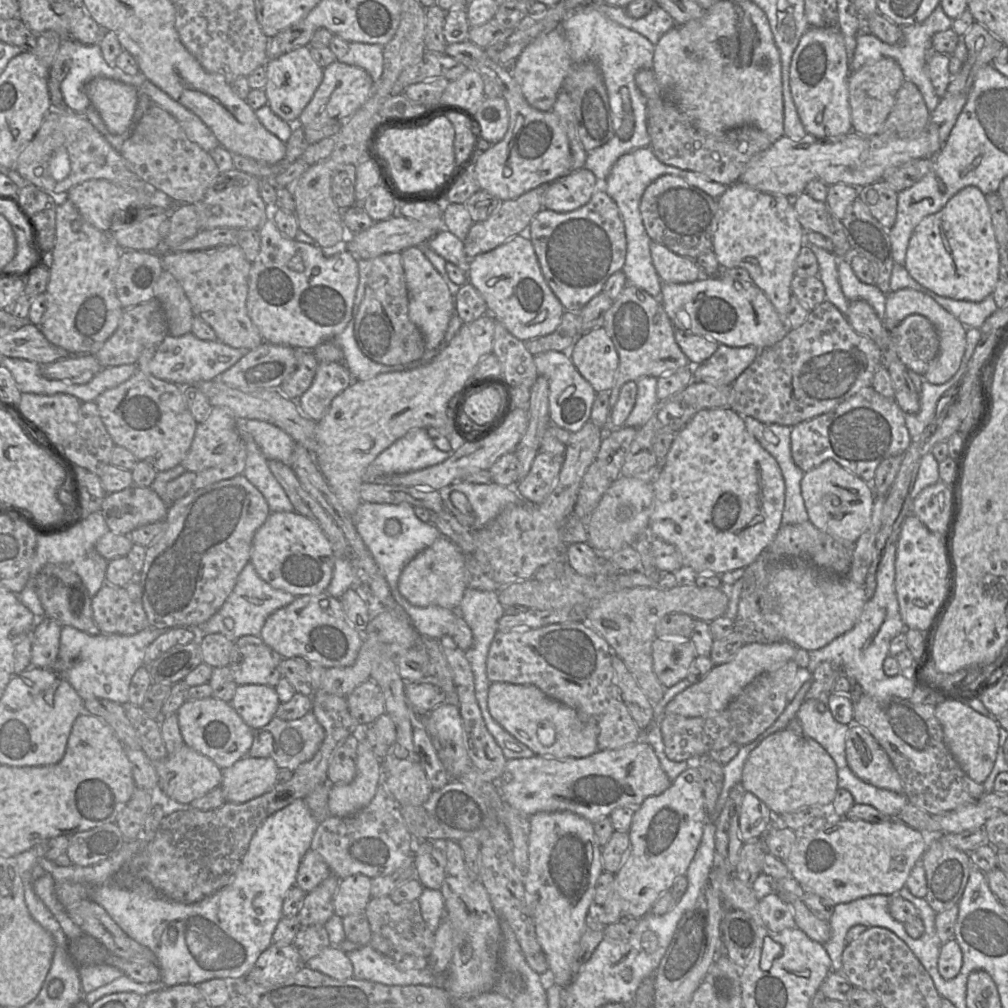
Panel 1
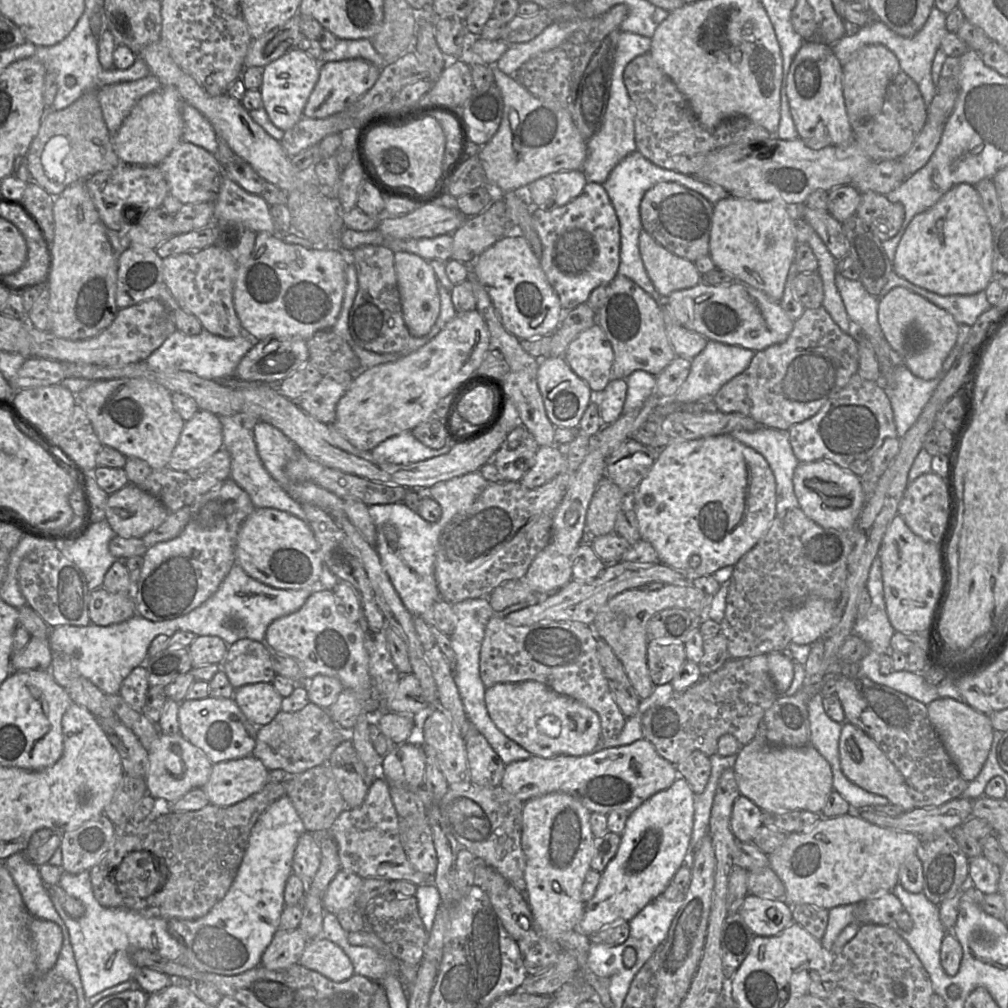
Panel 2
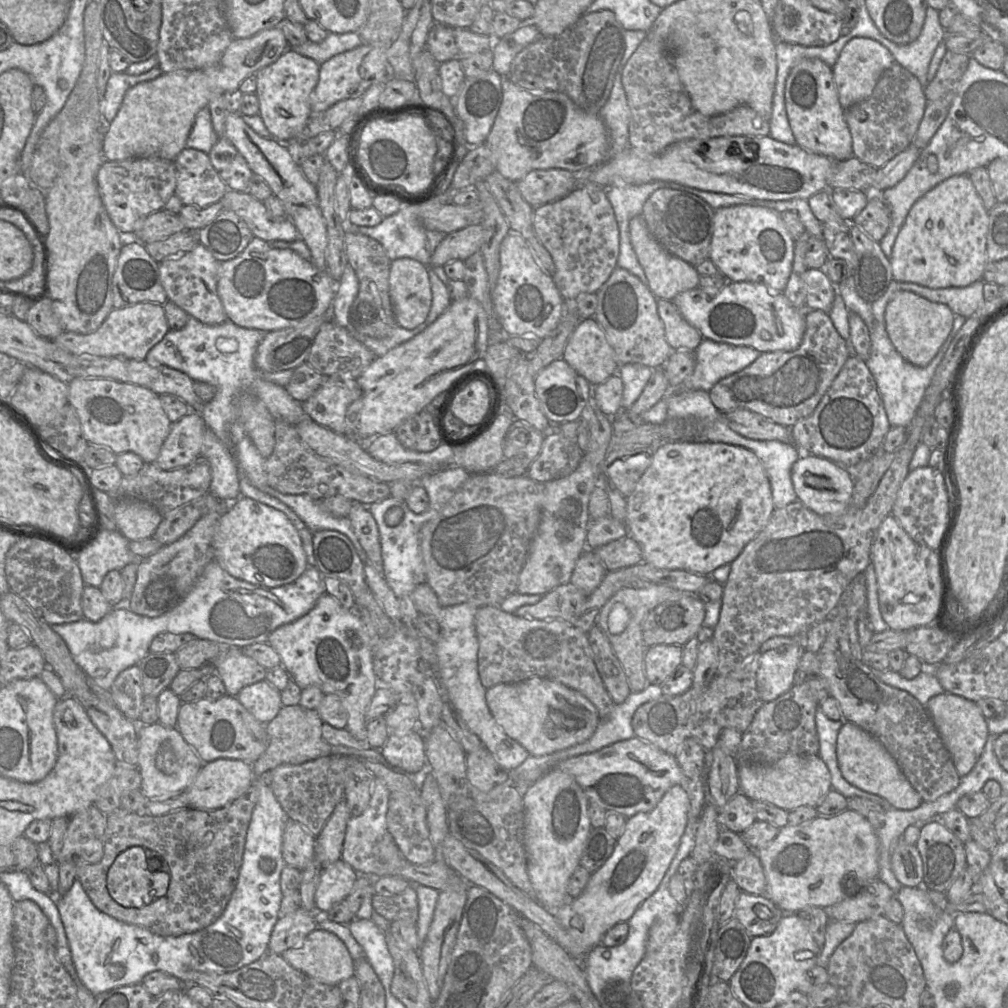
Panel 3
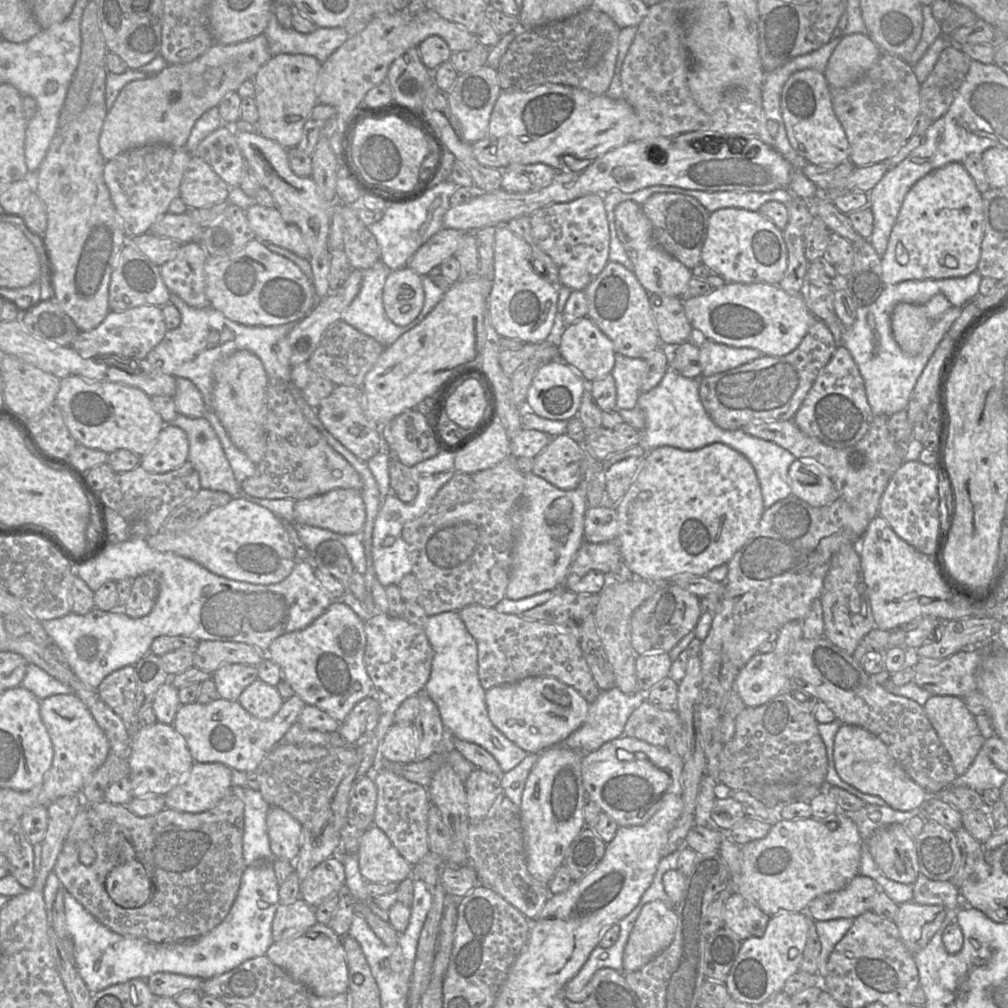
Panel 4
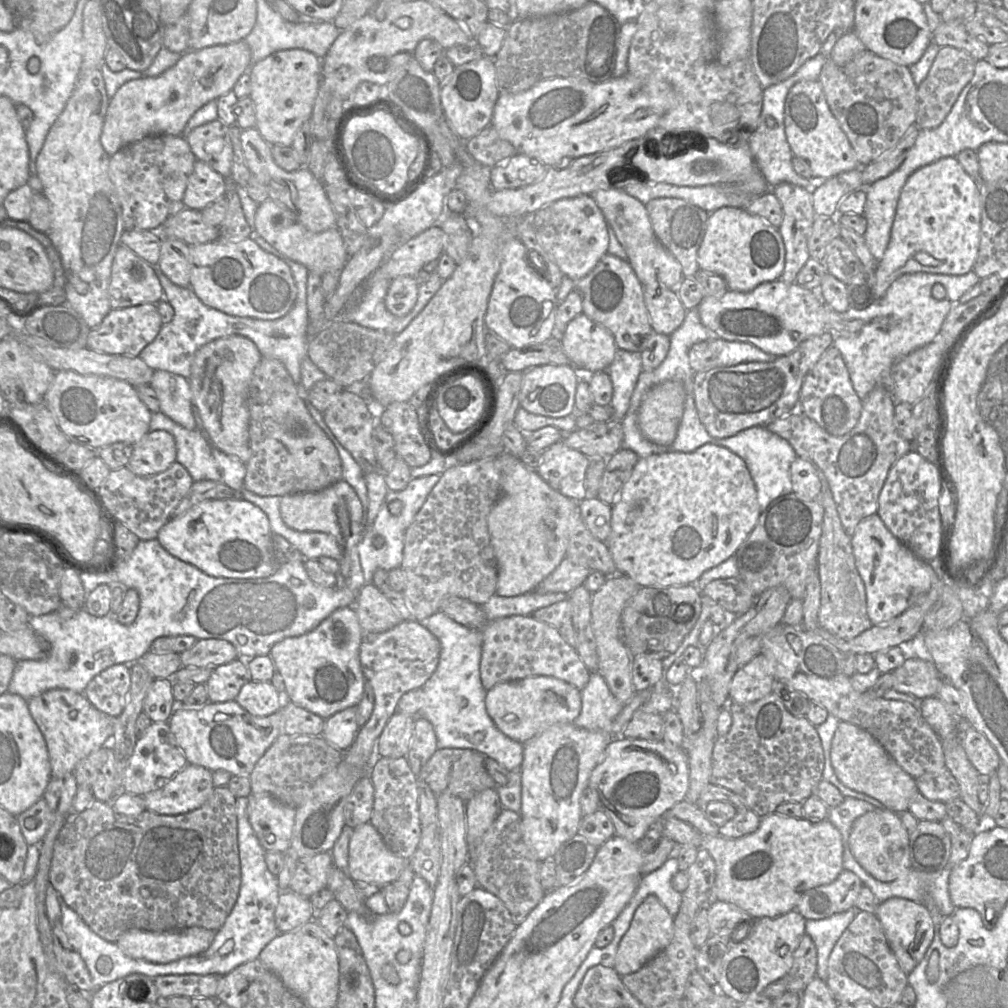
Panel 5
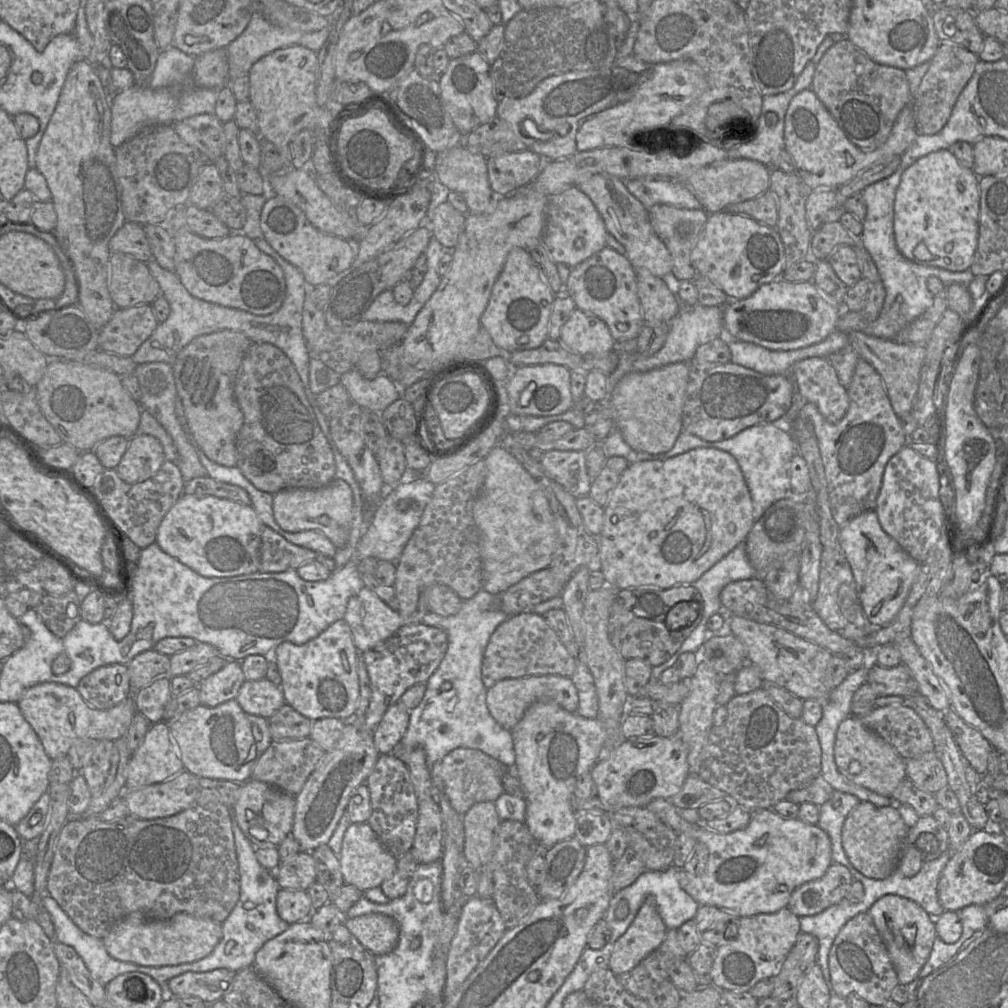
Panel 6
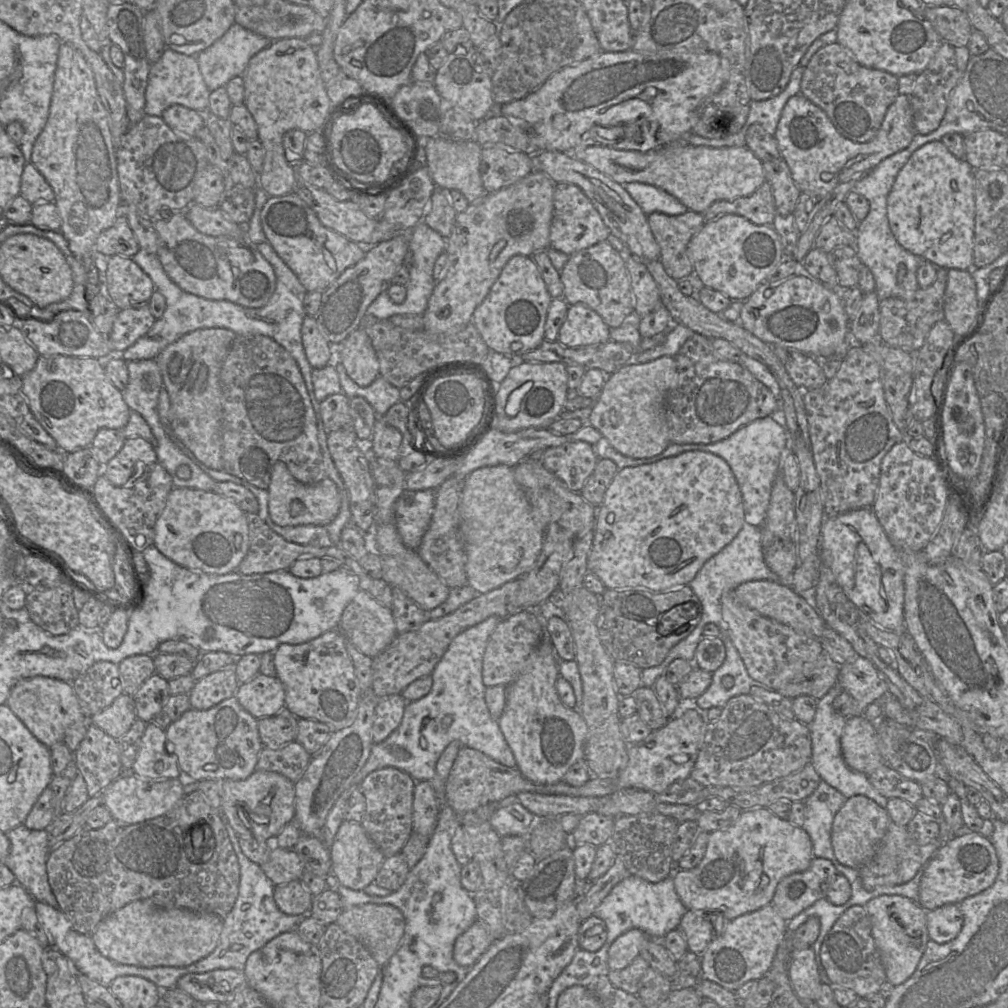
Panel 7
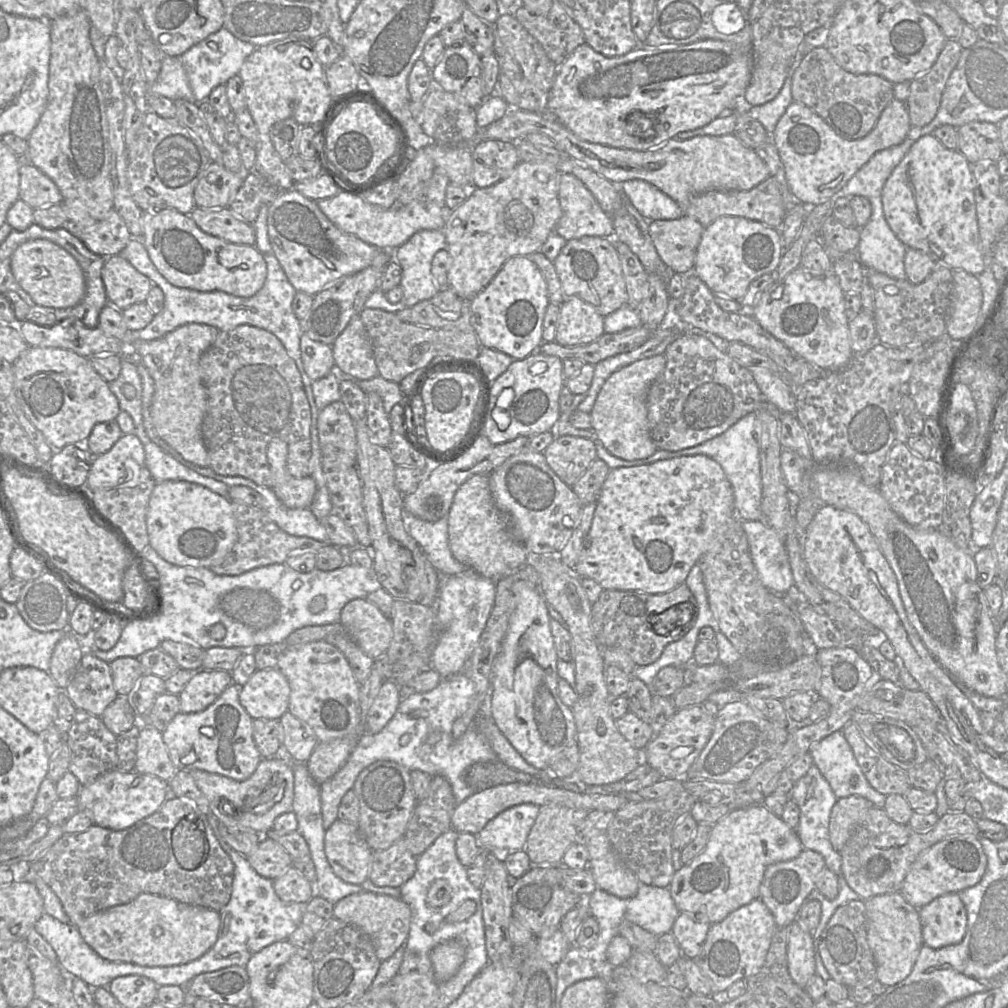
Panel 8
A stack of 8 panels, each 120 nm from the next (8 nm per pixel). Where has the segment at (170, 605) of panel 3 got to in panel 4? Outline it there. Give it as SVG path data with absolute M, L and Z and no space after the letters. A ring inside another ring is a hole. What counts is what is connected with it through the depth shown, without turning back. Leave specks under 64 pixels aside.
M146 573L134 579L132 590L125 605L125 614L141 618L153 609L160 591L157 573Z

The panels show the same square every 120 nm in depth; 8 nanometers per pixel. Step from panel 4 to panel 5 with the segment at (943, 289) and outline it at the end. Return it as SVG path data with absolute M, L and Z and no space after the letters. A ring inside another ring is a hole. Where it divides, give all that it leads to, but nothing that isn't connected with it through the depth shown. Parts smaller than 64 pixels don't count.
M974 271L964 275L945 275L917 272L903 274L888 288L884 297L876 299L869 307L858 310L849 308L840 313L845 321L861 320L863 327L857 336L836 335L834 344L841 353L848 369L853 388L863 400L877 385L887 382L887 376L893 364L916 349L931 343L940 332L941 326L954 304L973 286L979 284L980 278ZM934 284L941 284L947 293L944 300L932 297ZM889 317L889 329L884 331L871 322L874 318Z

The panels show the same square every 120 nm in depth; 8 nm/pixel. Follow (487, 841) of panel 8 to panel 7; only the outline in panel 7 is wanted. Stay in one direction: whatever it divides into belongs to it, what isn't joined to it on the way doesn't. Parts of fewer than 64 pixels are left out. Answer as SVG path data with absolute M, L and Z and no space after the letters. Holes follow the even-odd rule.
M518 800L501 801L492 813L489 822L501 836L528 836L537 817L525 808Z

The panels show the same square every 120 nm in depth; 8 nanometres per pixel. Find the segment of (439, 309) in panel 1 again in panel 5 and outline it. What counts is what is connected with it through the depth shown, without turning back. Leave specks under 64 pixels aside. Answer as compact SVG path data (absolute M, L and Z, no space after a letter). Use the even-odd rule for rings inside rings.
M399 276L391 280L386 297L386 309L397 317L406 316L418 298L419 285L414 277Z

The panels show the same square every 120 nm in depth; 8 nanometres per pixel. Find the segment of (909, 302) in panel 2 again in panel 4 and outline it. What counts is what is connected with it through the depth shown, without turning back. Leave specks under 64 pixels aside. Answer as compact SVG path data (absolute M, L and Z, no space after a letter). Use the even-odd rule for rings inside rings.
M936 294L923 305L897 304L891 315L891 330L901 350L909 356L920 354L928 332L951 306L943 294Z

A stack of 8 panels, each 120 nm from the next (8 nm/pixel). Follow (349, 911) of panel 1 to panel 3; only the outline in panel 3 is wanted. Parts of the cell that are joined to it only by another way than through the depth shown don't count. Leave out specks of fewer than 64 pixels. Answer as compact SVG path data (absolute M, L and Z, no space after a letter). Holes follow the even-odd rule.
M343 859L326 866L315 892L316 912L326 913L336 903L345 900L359 875Z

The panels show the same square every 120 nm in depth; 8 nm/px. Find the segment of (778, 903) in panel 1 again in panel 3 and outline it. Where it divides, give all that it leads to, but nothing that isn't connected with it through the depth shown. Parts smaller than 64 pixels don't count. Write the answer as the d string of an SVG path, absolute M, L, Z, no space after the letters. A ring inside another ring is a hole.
M740 892L735 904L734 917L753 938L771 934L784 914L785 912L766 895Z

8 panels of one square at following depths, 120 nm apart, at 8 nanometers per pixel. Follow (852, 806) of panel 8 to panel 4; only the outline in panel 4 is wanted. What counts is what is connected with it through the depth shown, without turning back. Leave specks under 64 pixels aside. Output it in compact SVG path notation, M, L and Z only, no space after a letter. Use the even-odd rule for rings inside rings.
M905 825L878 828L869 839L868 847L874 862L888 879L914 884L920 870L914 838Z

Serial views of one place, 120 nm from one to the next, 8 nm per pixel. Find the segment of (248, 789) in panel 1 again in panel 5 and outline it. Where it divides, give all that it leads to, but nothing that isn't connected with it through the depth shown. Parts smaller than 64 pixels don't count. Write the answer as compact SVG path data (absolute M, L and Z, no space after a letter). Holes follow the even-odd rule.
M190 765L162 787L143 795L146 810L161 815L179 815L201 807L214 789L213 772Z

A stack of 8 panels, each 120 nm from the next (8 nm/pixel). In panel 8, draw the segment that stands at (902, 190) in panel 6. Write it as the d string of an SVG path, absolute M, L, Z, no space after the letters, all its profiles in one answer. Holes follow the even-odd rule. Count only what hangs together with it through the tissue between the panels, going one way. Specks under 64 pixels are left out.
M932 134L921 136L886 180L882 189L882 205L888 225L906 247L920 250L952 270L962 269L979 275L988 265L981 251L971 165L961 152L946 148Z

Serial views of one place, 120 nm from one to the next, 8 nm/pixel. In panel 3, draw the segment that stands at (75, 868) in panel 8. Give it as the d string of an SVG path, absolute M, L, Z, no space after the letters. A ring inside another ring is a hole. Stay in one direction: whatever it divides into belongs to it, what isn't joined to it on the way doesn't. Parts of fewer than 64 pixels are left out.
M251 784L240 797L215 810L185 807L165 815L151 816L145 810L115 809L106 816L103 857L95 864L75 858L76 879L99 911L120 922L143 927L161 937L177 937L202 930L222 915L235 890L246 834L257 800L258 790ZM132 846L159 853L170 870L167 893L142 908L119 905L107 890L109 868L121 852Z

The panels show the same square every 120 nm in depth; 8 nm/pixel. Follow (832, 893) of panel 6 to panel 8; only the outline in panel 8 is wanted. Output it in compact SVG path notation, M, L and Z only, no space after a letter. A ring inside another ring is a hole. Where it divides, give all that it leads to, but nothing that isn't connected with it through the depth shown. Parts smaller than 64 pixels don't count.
M803 849L792 860L777 862L766 868L759 898L771 911L778 927L787 927L796 920L799 909L815 889L815 876L824 868L827 868L824 857L809 849Z

